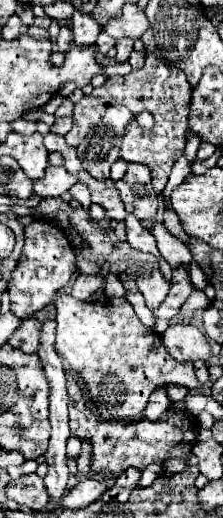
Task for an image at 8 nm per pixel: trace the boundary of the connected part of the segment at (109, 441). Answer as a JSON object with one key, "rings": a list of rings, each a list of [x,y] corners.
{"rings":[[[66,371],[66,383],[70,395],[70,437],[78,437],[82,441],[92,443],[90,467],[96,475],[104,473],[104,477],[116,479],[128,467],[144,471],[150,463],[164,463],[168,459],[188,459],[196,443],[198,431],[198,421],[192,413],[182,409],[168,409],[158,421],[148,421],[146,417],[140,417],[138,421],[102,421],[96,413],[90,393],[86,393],[84,385],[70,371]]]}

